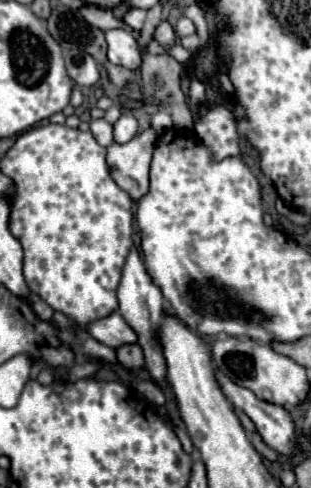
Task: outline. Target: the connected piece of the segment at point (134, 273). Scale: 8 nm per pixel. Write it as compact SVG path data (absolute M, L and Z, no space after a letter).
M135 247L131 249L127 263L123 267L123 277L121 277L121 283L119 283L119 289L117 289L117 299L119 299L121 317L137 333L137 339L139 339L137 343L141 345L141 349L145 353L145 367L149 369L151 377L157 383L163 383L165 381L165 359L163 359L161 347L155 341L155 329L159 327L161 317L163 317L163 295L161 295L161 289L151 281L151 277L149 277L149 273L147 273L147 269L145 269L145 265L143 265Z

